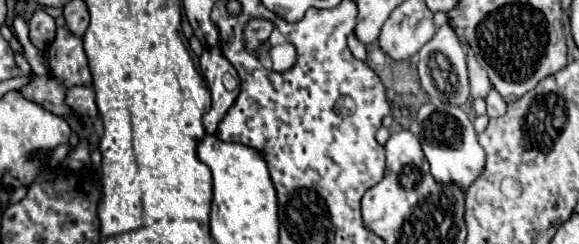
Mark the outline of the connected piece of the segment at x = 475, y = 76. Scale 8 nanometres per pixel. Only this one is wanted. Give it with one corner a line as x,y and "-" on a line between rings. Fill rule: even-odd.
468,48
466,50
468,52
468,76
470,76
470,94
472,94
472,98
478,98
478,96
482,96
482,98
486,98
486,94
488,94
488,90
490,90
490,80
488,80
488,74
484,72
484,68
478,64
478,60
476,60
476,56
474,56
474,52

